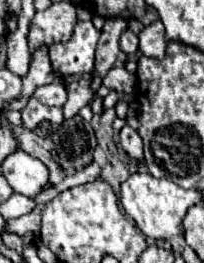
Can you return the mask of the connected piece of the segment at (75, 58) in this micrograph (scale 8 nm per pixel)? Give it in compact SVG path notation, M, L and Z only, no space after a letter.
M77 21L75 31L67 43L49 47L53 71L59 71L63 75L91 73L97 41L99 41L99 31L93 27L93 23Z

